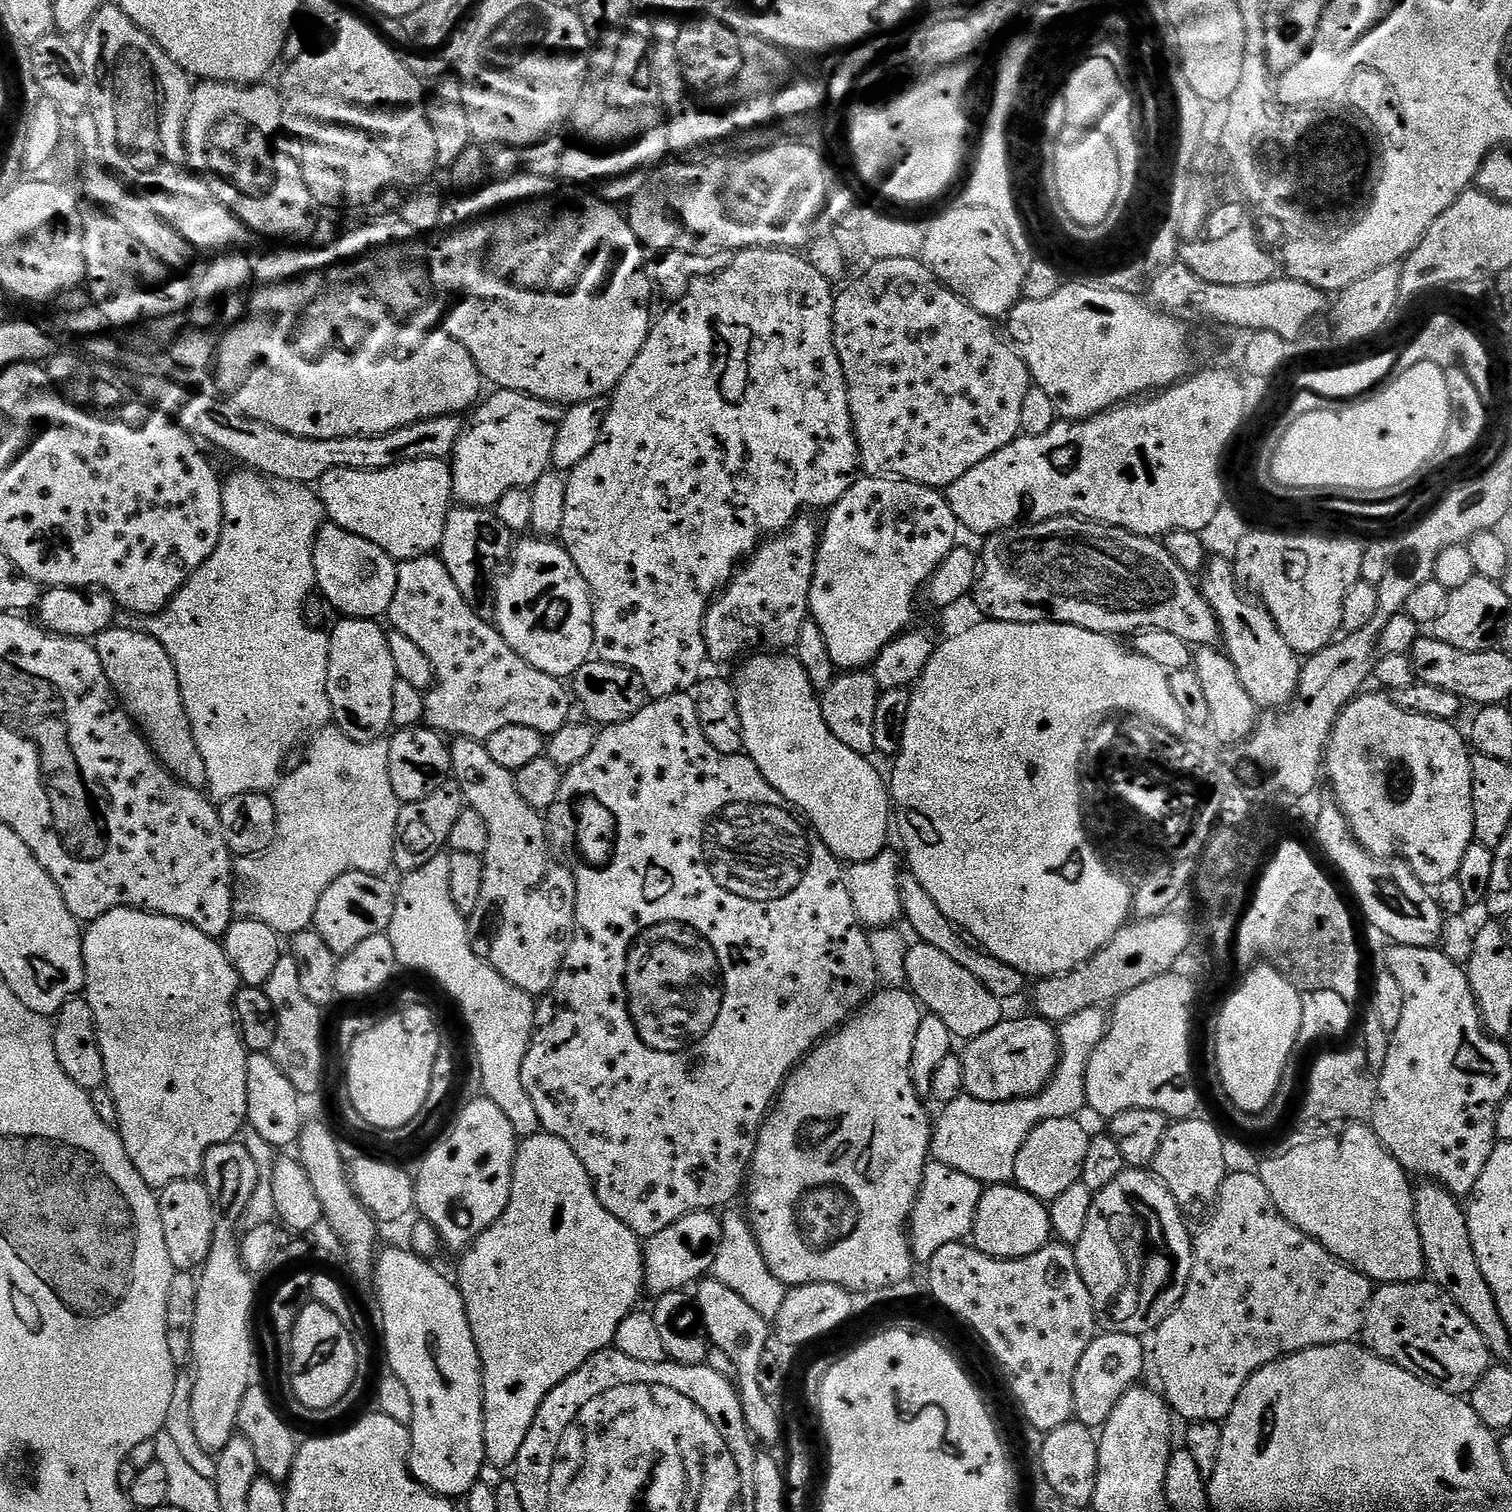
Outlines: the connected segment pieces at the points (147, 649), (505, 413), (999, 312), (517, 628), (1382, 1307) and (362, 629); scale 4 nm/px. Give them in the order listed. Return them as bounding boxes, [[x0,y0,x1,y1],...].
[[94,627,207,789],[450,390,564,510],[924,206,1026,317],[494,538,594,678],[1362,1282,1494,1398],[326,619,396,744]]

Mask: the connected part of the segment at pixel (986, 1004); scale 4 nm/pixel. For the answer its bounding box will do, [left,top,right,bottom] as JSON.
[906,943,1002,1042]

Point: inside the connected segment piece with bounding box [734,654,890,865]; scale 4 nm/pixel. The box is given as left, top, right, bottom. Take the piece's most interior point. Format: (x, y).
(841, 794)

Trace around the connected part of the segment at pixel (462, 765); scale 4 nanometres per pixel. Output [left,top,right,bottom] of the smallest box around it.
[451,738,576,998]

